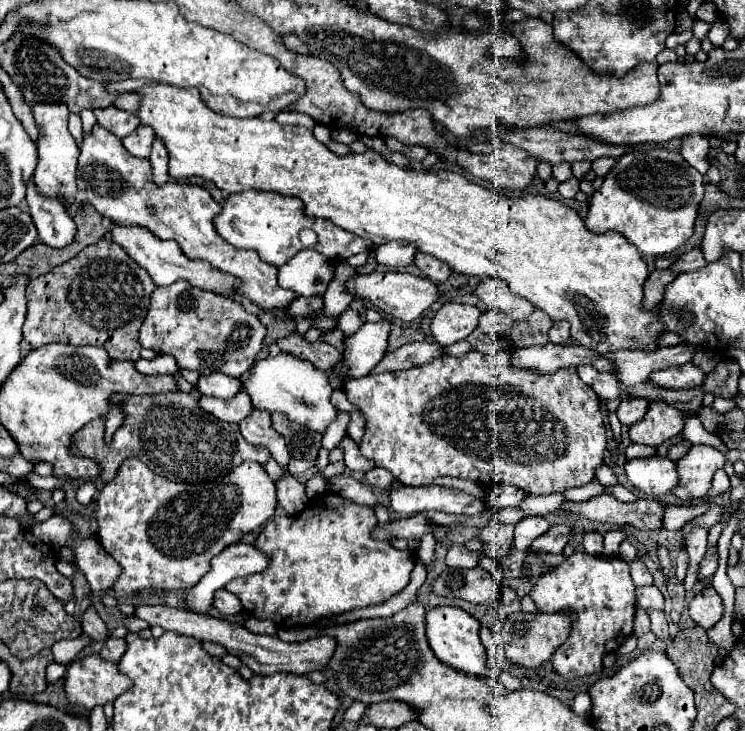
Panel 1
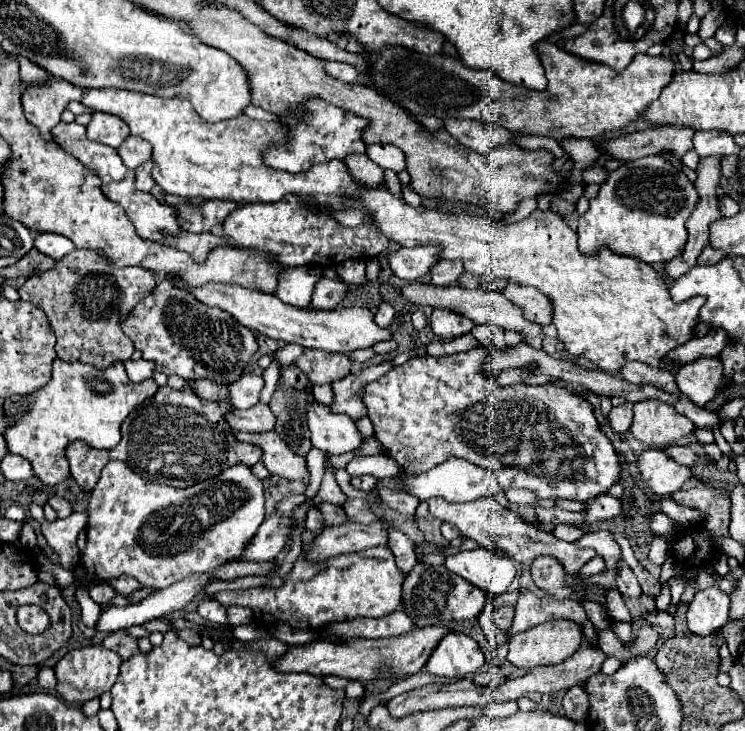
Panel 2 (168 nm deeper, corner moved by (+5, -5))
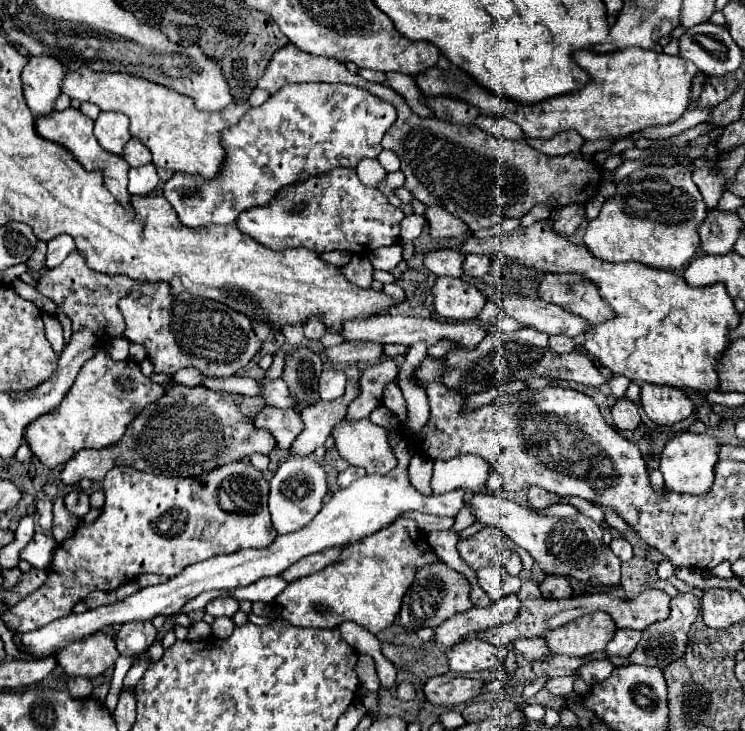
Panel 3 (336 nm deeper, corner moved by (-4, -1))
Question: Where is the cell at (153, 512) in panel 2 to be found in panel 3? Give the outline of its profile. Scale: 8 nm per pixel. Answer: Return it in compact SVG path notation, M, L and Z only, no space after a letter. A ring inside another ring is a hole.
M245 460L229 462L201 476L187 478L155 476L135 468L117 466L107 472L103 490L107 492L99 518L93 524L79 524L67 540L57 544L47 568L45 584L1 614L3 624L11 632L31 632L71 614L73 606L85 600L93 590L109 594L121 588L123 580L131 580L141 574L165 574L171 578L183 568L209 560L217 554L231 554L245 548L267 548L277 538L277 530L273 528L267 510L269 482Z

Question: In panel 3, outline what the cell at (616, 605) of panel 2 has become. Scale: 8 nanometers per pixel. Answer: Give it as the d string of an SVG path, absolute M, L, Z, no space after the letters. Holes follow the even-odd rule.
M473 494L469 500L477 522L503 530L517 546L525 548L545 574L565 576L569 580L591 584L591 586L615 586L619 584L621 560L603 544L603 530L585 514L571 518L539 516L527 506L515 504L493 494Z

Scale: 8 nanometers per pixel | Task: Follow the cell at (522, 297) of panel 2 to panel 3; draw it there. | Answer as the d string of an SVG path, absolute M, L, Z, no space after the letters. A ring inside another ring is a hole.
M547 274L539 286L539 298L563 306L565 310L575 310L575 314L595 324L615 318L611 306L601 298L599 288L579 274Z

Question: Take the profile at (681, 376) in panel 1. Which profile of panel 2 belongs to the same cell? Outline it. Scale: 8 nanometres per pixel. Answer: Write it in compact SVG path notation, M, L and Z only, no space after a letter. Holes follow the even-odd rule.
M700 358L676 370L676 384L694 404L704 406L716 396L718 386L726 384L722 378L722 364L718 358Z

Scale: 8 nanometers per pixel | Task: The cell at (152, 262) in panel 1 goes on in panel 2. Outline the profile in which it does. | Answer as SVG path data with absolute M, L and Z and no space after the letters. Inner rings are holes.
M174 280L174 284L190 290L202 304L222 308L224 312L232 314L242 326L258 334L264 334L274 340L294 342L304 348L318 348L326 352L352 352L358 348L370 348L380 340L390 340L390 330L378 328L368 308L334 308L326 312L324 310L316 312L316 310L302 310L296 306L288 306L274 294L264 294L238 284L206 282L204 286L198 288L190 288L180 280Z

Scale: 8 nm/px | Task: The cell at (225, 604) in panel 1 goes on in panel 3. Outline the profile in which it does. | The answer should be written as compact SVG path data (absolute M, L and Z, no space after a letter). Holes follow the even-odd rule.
M223 596L223 598L215 598L205 606L205 612L211 616L233 616L239 610L239 604L235 598Z

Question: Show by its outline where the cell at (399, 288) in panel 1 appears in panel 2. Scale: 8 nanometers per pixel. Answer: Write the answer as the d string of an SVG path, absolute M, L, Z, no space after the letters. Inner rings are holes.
M410 282L406 286L400 288L400 298L406 300L408 304L416 304L416 306L430 306L430 308L448 308L456 314L462 314L466 318L470 318L476 324L496 324L504 330L516 330L524 336L538 336L540 328L532 322L528 322L526 318L522 318L522 310L518 310L518 306L510 304L506 298L502 298L500 292L486 292L486 290L464 290L458 286L434 286L434 284L422 284L422 282Z

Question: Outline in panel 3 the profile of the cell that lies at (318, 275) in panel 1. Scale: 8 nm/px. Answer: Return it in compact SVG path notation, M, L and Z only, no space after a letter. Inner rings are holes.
M321 318L309 319L303 324L303 330L305 337L310 340L320 340L327 331Z

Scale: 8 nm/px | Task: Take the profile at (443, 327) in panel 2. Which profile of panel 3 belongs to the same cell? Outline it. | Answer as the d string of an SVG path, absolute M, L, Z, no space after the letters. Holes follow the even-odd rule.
M441 276L437 278L435 286L431 288L433 292L433 304L435 312L443 320L451 322L467 322L477 318L477 314L485 306L485 296L469 282L457 278L447 278Z

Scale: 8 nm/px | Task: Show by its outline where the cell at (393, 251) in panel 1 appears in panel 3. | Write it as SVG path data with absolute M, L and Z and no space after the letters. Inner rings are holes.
M439 250L431 252L425 258L425 266L437 274L437 276L451 276L451 278L461 278L463 276L463 260L465 256L455 250Z

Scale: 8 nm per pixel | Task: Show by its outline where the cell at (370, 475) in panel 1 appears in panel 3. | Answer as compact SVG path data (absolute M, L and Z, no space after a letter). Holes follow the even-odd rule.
M347 466L343 472L339 472L339 476L337 476L337 484L341 486L341 488L347 488L355 478L361 478L361 476L365 476L367 472L363 470L363 468L357 468L357 466Z

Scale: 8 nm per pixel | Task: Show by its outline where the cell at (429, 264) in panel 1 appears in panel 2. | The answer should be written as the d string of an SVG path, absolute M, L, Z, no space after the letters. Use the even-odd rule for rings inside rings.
M436 262L430 270L430 280L436 286L450 286L456 282L456 278L462 274L462 264L460 262Z

